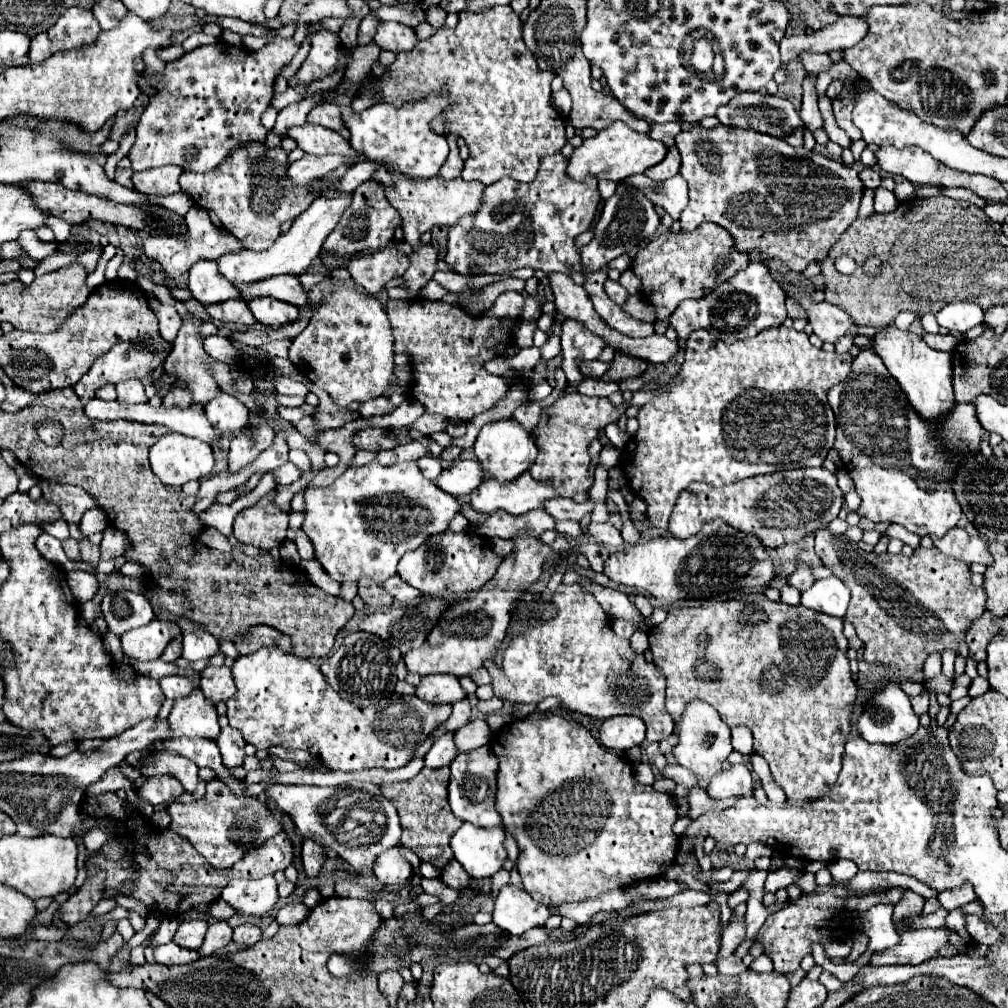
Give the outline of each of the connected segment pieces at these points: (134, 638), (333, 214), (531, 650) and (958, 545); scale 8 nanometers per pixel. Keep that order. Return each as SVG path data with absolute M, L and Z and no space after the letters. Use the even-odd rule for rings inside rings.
M152 620L150 624L142 628L134 628L126 632L126 636L120 636L122 650L128 658L136 660L156 660L168 646L168 642L182 634L180 626L176 622L162 622Z
M352 194L340 196L340 198L324 198L324 196L316 196L316 200L310 204L310 208L306 212L302 212L292 228L278 236L278 240L274 242L274 246L270 250L264 252L252 252L252 250L240 250L238 254L228 254L218 258L218 268L220 274L226 276L232 284L240 284L240 282L258 282L270 276L278 276L278 274L292 274L292 276L300 276L306 272L306 268L310 266L310 262L320 256L320 248L326 240L326 236L334 230L334 226L338 224L342 212L348 208L352 200Z
M560 584L552 602L558 614L540 628L516 636L504 652L502 670L494 662L486 662L496 696L514 704L538 704L548 696L558 696L564 708L592 718L612 718L616 714L642 718L650 732L648 742L668 738L674 732L674 722L664 708L666 680L662 672L646 662L642 654L634 654L628 640L614 634L606 612L578 584Z
M958 526L946 532L946 536L942 538L932 536L932 542L946 556L962 560L966 564L990 566L994 562L992 554L988 552L988 542L982 540L980 536L970 536L964 528L958 528Z

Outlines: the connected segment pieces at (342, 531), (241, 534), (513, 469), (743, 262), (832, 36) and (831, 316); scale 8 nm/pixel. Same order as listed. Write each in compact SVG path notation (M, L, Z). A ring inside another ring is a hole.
M410 460L410 462L400 462L400 464L394 464L394 466L380 466L380 464L376 464L376 462L370 462L370 464L362 466L362 468L348 468L348 470L346 470L342 476L338 476L338 478L334 480L334 484L330 484L328 488L306 488L304 498L306 498L306 521L303 522L301 529L308 534L308 538L310 538L312 544L314 544L316 560L318 560L318 562L324 566L324 570L326 570L334 580L338 580L338 582L358 582L360 578L386 580L386 578L394 576L394 574L396 574L396 564L398 564L398 560L400 560L406 552L416 550L420 544L424 544L426 538L430 538L430 536L434 536L434 534L446 532L448 526L450 526L450 520L452 520L456 514L460 514L460 512L462 512L462 506L464 506L464 502L462 502L460 498L442 492L434 482L426 480L426 478L422 476L422 472L416 468L416 462L414 462L414 460Z
M270 490L254 506L236 514L234 536L238 542L252 544L270 552L286 540L288 512L274 504L274 494L276 490Z
M512 418L486 424L480 430L480 434L478 434L476 442L474 442L474 452L476 452L476 458L480 460L482 468L486 470L484 478L486 480L498 480L502 484L512 482L516 476L526 472L534 464L534 460L538 456L538 450L536 450L534 442L532 442L532 436Z
M702 224L694 232L666 232L642 248L634 262L632 272L642 280L642 294L656 308L656 320L670 318L682 300L698 300L724 284L734 272L750 264L746 254L734 248L734 238L718 224Z
M842 16L838 22L816 30L812 34L800 36L784 36L780 46L782 62L790 62L798 58L802 52L816 52L816 54L830 54L834 50L844 50L858 44L868 32L868 26L860 18Z
M772 274L774 280L780 282L780 286L784 288L786 294L794 296L808 312L808 322L814 328L814 334L822 340L822 342L836 342L838 338L850 334L850 336L858 336L858 326L854 324L852 316L846 314L842 308L828 304L828 302L820 302L816 304L810 296L806 296L798 286L790 286L786 282L780 280L780 274Z

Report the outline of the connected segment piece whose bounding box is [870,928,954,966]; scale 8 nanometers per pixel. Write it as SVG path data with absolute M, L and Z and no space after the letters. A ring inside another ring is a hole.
M950 928L938 930L912 930L902 932L902 942L894 948L878 952L872 956L870 964L884 966L884 964L922 964L938 956L938 952L950 944Z

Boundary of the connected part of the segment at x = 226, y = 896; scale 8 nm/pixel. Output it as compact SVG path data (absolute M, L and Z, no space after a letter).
M274 876L258 880L232 880L222 890L222 900L242 916L264 916L278 902Z

